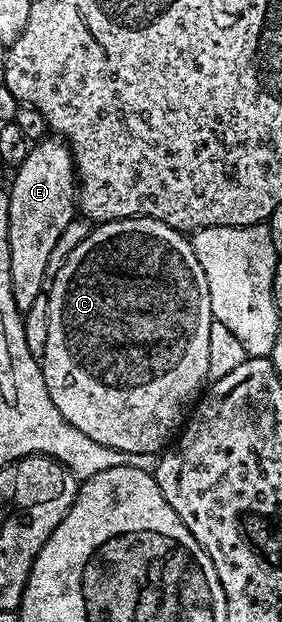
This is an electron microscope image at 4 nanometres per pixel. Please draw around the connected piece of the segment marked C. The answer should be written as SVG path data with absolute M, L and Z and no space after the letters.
M133 216L91 227L90 233L65 255L66 261L59 266L58 273L52 276L48 284L48 346L44 346L44 354L40 357L44 386L48 386L48 394L56 410L60 410L60 414L64 414L64 418L80 430L80 434L88 434L92 442L100 442L100 446L115 448L118 452L161 453L179 435L180 429L187 423L188 413L198 403L208 384L209 327L215 319L208 282L194 253L194 245L183 233L164 222L147 216Z

